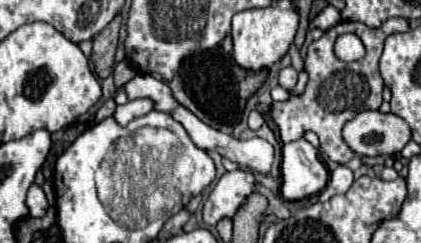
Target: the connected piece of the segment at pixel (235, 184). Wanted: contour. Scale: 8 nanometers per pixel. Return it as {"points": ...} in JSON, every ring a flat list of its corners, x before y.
{"points":[[239,168,225,172,203,206,203,222,207,226,217,226,223,218,231,220,253,192,255,180,249,170]]}

